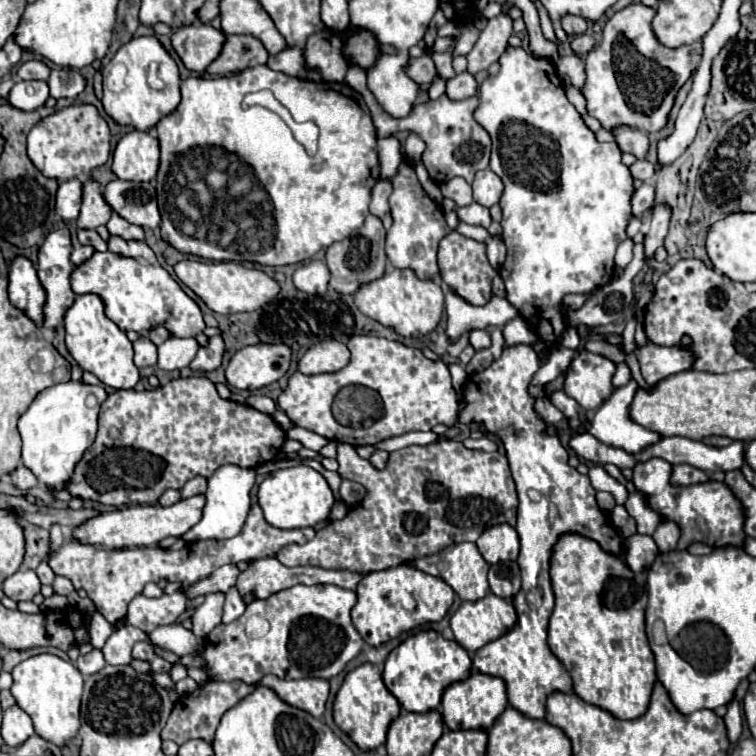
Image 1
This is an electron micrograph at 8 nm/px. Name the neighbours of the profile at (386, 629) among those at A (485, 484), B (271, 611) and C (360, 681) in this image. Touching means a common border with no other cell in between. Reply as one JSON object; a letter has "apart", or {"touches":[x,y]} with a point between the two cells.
{"A":{"touches":[387,567]},"B":{"touches":[353,623]},"C":"apart"}

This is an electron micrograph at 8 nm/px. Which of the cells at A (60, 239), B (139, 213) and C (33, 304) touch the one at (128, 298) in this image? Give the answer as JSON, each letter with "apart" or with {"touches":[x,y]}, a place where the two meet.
{"A":{"touches":[70,282]},"B":"apart","C":"apart"}

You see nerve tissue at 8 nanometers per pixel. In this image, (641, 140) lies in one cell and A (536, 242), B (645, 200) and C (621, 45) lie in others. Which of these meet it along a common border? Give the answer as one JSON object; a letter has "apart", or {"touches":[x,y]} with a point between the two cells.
{"A":{"touches":[618,146]},"B":"apart","C":{"touches":[632,128]}}

